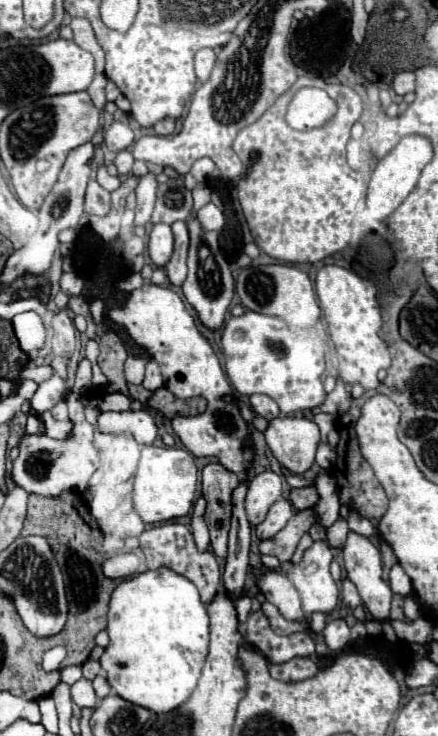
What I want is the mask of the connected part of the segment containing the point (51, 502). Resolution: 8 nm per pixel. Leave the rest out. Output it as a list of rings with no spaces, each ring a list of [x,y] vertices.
[[[63,492],[59,498],[43,498],[33,494],[29,498],[29,510],[27,510],[25,526],[21,532],[23,536],[41,534],[43,538],[51,542],[51,548],[55,550],[55,558],[65,576],[65,584],[71,586],[71,610],[69,610],[69,620],[67,620],[67,626],[63,628],[63,634],[41,640],[41,654],[57,644],[63,644],[69,650],[69,656],[65,658],[63,666],[83,664],[87,660],[87,656],[91,654],[95,646],[95,634],[107,626],[109,598],[119,584],[119,580],[109,580],[103,576],[101,572],[103,556],[81,544],[79,534],[81,534],[81,528],[85,526],[85,520],[79,516],[77,506],[81,506],[81,498],[75,492]]]

